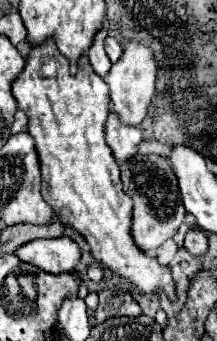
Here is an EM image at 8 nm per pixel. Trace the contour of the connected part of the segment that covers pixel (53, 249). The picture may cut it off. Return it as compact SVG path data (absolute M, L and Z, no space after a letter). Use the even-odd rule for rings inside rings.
M68 236L52 240L32 240L30 244L24 244L16 254L22 262L30 262L50 274L72 272L82 256L80 246Z

